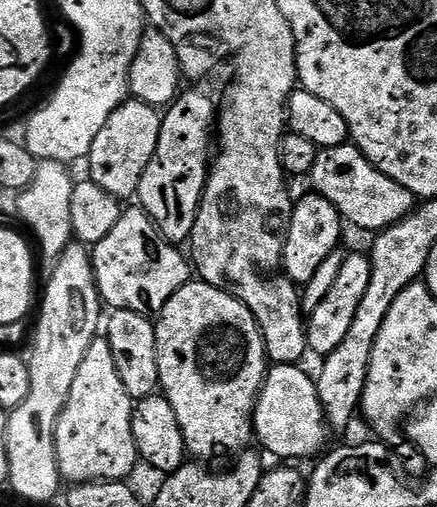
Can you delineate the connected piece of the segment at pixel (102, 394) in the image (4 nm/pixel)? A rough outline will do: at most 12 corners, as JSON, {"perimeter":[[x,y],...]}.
{"perimeter":[[93,339],[55,425],[62,480],[130,478],[134,399]]}

